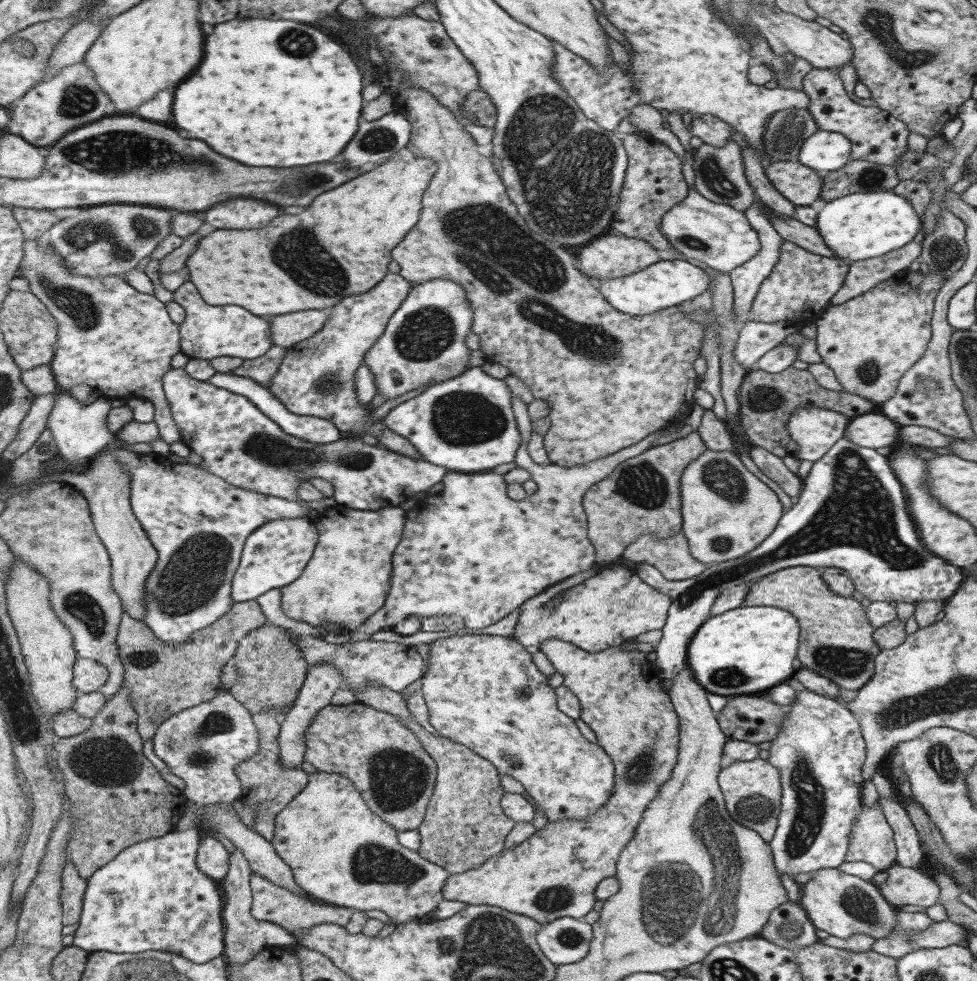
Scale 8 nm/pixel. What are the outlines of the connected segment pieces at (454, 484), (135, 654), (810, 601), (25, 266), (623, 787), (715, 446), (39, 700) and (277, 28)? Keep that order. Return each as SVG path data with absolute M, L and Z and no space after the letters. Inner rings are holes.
M511 397L511 412L521 433L521 444L514 461L517 467L527 469L529 479L537 485L537 491L522 500L506 496L502 474L493 471L458 473L447 472L442 478L442 490L438 495L417 500L405 513L404 530L392 555L390 587L384 603L367 618L358 629L351 630L349 642L369 638L373 633L391 630L401 620L415 617L418 620L432 617L461 616L467 629L482 629L496 623L509 612L519 608L525 600L539 594L545 588L577 572L583 572L594 564L595 554L587 538L586 515L582 510L582 497L595 482L604 479L615 466L628 458L641 454L659 436L667 435L660 429L647 434L643 440L621 450L581 465L562 467L556 464L535 464L527 454L531 423L527 415L527 404L519 397Z
M256 599L234 602L227 611L213 625L202 628L201 635L188 638L181 646L159 640L145 623L122 614L114 643L123 665L121 685L129 691L129 703L136 712L137 734L143 741L149 740L156 726L171 714L215 697L222 690L221 666L232 659L244 635L267 622Z
M795 566L755 579L743 598L745 606L774 606L787 610L799 624L797 660L803 668L815 670L839 688L857 690L874 673L874 658L880 651L873 641L870 626L861 604L827 588L816 568Z
M24 239L23 257L19 261L17 275L27 280L29 293L47 308L57 326L57 340L54 354L50 360L50 370L58 386L58 391L71 392L73 385L87 385L94 392L105 398L141 397L148 399L154 406L154 420L159 437L167 444L181 441L179 427L171 417L167 399L165 399L161 377L170 368L170 360L179 353L178 324L171 321L165 311L165 304L153 295L142 294L134 290L121 275L105 277L87 277L71 273L63 257L53 251L44 239Z
M553 638L539 645L539 651L542 651L549 659L555 672L562 675L562 685L566 686L575 698L578 698L580 718L593 731L596 743L612 761L613 792L603 803L603 808L597 809L589 817L579 820L563 818L553 822L547 821L529 838L509 849L504 848L478 867L449 875L443 885L443 899L470 905L496 906L510 913L522 914L542 925L562 916L579 919L592 910L596 901L595 886L603 879L614 876L620 852L633 838L645 806L655 798L659 786L667 782L667 778L671 776L671 769L675 767L678 760L679 719L668 693L659 689L657 683L653 683L656 671L645 659L646 653L633 651L633 648L627 650L625 647L625 644L633 643L633 639L628 639L621 645L594 653L577 649L568 642L553 640Z
M704 410L700 417L700 424L695 430L701 441L709 450L717 452L735 453L737 443L733 441L727 426L713 415L711 410Z
M13 555L13 561L7 569L7 577L3 578L7 615L16 632L23 662L27 666L31 696L47 716L49 725L51 716L61 710L71 709L73 700L79 695L71 683L71 668L77 656L69 629L57 619L49 606L49 583L31 565L23 563L19 559L21 556Z
M245 19L231 20L217 24L209 36L205 36L203 44L203 58L199 66L193 70L193 74L181 82L173 92L173 104L171 104L171 118L173 124L187 132L189 138L203 140L213 148L217 154L223 154L231 160L237 160L247 166L275 166L275 168L289 168L289 166L307 166L317 162L327 162L333 156L337 156L345 144L351 140L351 136L357 130L357 118L361 110L361 74L351 62L349 54L337 46L333 40L329 40L323 32L319 32L307 23L283 21L279 19Z

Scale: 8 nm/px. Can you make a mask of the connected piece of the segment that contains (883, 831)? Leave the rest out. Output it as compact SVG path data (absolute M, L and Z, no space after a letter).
M879 803L873 806L861 804L861 811L851 825L849 845L843 862L867 862L879 871L894 864L896 857L892 828L887 824Z

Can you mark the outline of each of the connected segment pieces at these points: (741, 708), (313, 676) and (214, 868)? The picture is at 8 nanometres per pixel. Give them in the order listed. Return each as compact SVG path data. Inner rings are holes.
M733 696L719 710L719 728L724 738L751 744L775 740L789 705L778 705L757 696Z
M315 664L308 667L306 671L304 681L301 688L296 694L296 699L290 708L284 712L282 721L279 721L279 733L277 735L277 742L279 747L280 764L286 768L299 768L301 761L304 761L305 745L303 742L303 736L307 726L311 724L312 718L315 718L315 712L323 706L329 704L329 700L337 690L341 688L341 676L339 676L339 670L333 668L331 664Z
M206 837L200 840L196 857L195 866L197 870L217 881L225 876L228 869L228 853L221 842Z

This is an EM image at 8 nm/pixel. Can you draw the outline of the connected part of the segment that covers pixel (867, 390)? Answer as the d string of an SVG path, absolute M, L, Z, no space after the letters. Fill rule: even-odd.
M903 269L879 282L879 285L872 290L841 304L829 304L826 307L816 320L815 346L817 346L817 354L834 372L843 391L860 395L876 406L893 396L903 373L907 372L925 352L932 333L930 324L935 295L946 280L947 278L933 272L921 274L918 271L913 274L911 270Z

